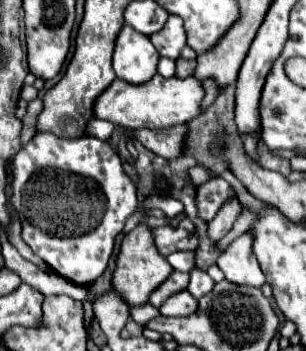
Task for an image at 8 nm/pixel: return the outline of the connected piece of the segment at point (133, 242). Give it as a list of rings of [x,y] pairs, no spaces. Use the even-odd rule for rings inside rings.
[[[137,224],[129,234],[125,234],[125,240],[121,244],[121,252],[117,258],[117,268],[113,274],[113,286],[125,296],[129,306],[141,306],[147,302],[147,296],[173,272],[171,264],[165,256],[159,254],[151,228],[147,224]]]

